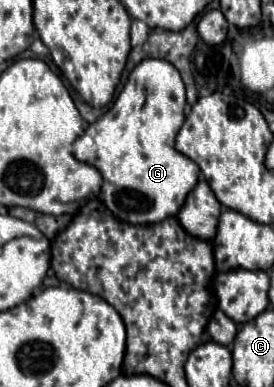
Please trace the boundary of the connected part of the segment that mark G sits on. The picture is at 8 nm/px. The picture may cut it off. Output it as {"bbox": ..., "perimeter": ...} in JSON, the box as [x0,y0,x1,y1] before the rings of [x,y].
{"bbox":[73,58,199,224],"perimeter":[[[147,58],[133,68],[127,84],[117,96],[115,104],[103,114],[97,122],[93,122],[83,136],[79,136],[73,144],[73,156],[85,164],[97,166],[103,176],[101,200],[103,204],[119,218],[121,222],[139,224],[155,224],[163,218],[177,216],[187,194],[195,188],[199,178],[199,166],[175,150],[175,136],[185,120],[185,84],[177,72],[177,68],[167,60]]]}

